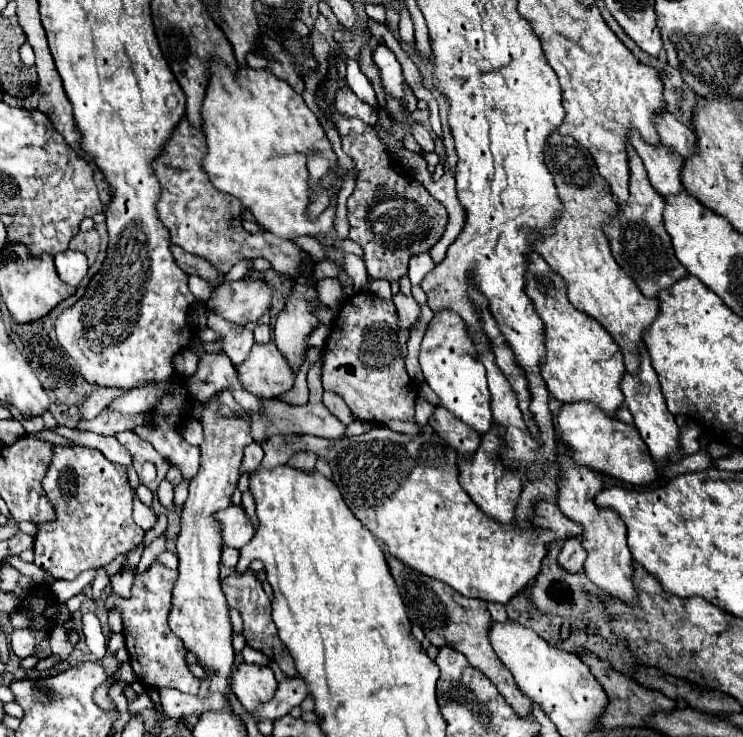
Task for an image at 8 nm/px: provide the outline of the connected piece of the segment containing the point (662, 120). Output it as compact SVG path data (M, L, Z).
M663 110L659 112L659 116L655 116L655 130L659 132L661 142L679 152L683 158L695 154L695 134L687 126L683 126L671 112Z

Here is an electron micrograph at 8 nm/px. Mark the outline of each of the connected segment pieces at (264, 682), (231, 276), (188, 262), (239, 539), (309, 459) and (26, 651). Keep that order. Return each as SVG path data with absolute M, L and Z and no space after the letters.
M241 662L231 674L231 690L249 712L253 712L259 704L271 700L275 688L277 680L269 666Z
M241 260L238 262L227 274L224 282L227 283L244 278L248 273L247 266L249 266L249 260Z
M171 244L169 248L171 248L171 254L173 254L175 262L179 264L179 268L183 272L201 276L203 280L215 280L217 278L217 270L207 260L203 260L203 258L199 258L195 254L189 254L189 252L185 252L183 248L179 248L175 244Z
M229 506L217 514L223 524L223 544L233 548L243 548L253 536L255 528L241 506Z
M297 452L297 454L291 456L291 460L287 464L295 470L313 472L315 470L315 460L317 460L317 456L313 452Z
M15 630L11 634L11 648L13 648L15 656L19 656L19 658L31 656L33 646L35 646L35 636L31 630Z

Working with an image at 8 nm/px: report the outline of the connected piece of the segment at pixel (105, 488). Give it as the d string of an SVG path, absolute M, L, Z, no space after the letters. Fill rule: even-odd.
M53 446L53 462L43 478L43 490L57 510L53 522L39 524L39 534L35 536L35 564L49 572L57 580L73 580L83 570L99 568L113 562L119 554L133 550L145 536L145 532L133 522L131 506L133 492L127 482L127 468L109 462L99 450L87 446Z

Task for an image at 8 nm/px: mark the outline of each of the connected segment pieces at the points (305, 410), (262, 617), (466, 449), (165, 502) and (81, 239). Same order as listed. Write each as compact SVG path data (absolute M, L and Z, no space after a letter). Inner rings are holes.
M323 354L319 356L319 360L309 368L307 372L307 386L309 389L309 399L307 404L303 406L291 406L279 400L261 400L261 408L259 412L247 412L249 416L249 424L251 424L251 436L257 444L267 442L271 436L289 436L289 434L313 434L313 436L321 436L321 438L339 438L345 432L345 424L341 424L321 402L324 389L321 383L321 367L323 366Z
M247 570L243 576L239 576L239 574L227 576L225 580L221 580L221 590L223 590L225 598L227 598L227 604L233 606L233 608L237 608L241 612L241 618L243 618L243 634L245 634L247 646L259 648L269 660L275 660L279 664L279 668L287 676L295 676L293 658L291 658L287 646L277 636L275 622L271 620L271 602L267 598L267 594L263 592L261 582L255 578L255 572L253 570Z
M437 406L433 410L429 426L445 442L449 442L449 446L453 446L459 452L459 456L471 456L481 442L477 432L471 432L471 428L467 428L467 424L455 420L455 416L451 416L451 412L447 412L447 408L443 408L443 406Z
M164 479L161 481L157 490L157 496L164 507L169 511L174 510L174 488L168 480Z
M95 228L89 230L89 232L79 232L69 244L71 250L79 250L79 252L83 252L87 256L89 266L93 266L97 254L99 254L99 246L101 246L101 240L99 240L99 234L97 234Z

